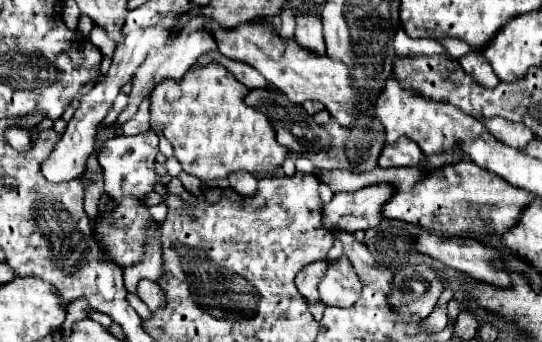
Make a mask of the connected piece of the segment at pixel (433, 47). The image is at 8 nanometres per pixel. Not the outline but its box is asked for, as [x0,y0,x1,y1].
[394,28,448,56]

